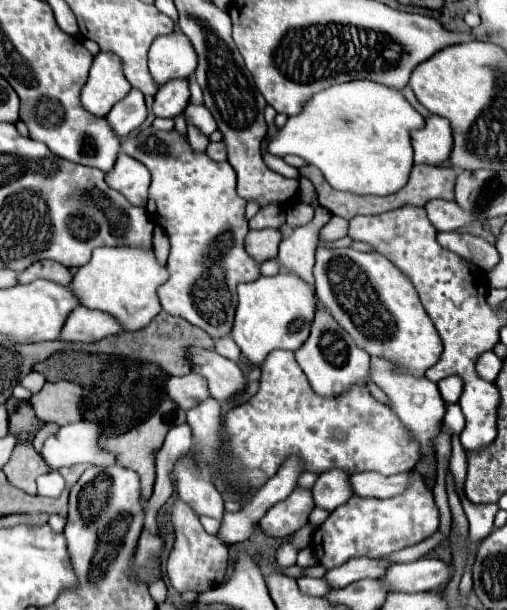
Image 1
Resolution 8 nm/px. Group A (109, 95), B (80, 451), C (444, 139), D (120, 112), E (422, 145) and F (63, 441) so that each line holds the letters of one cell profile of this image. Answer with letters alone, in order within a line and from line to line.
A
B F
C E
D

